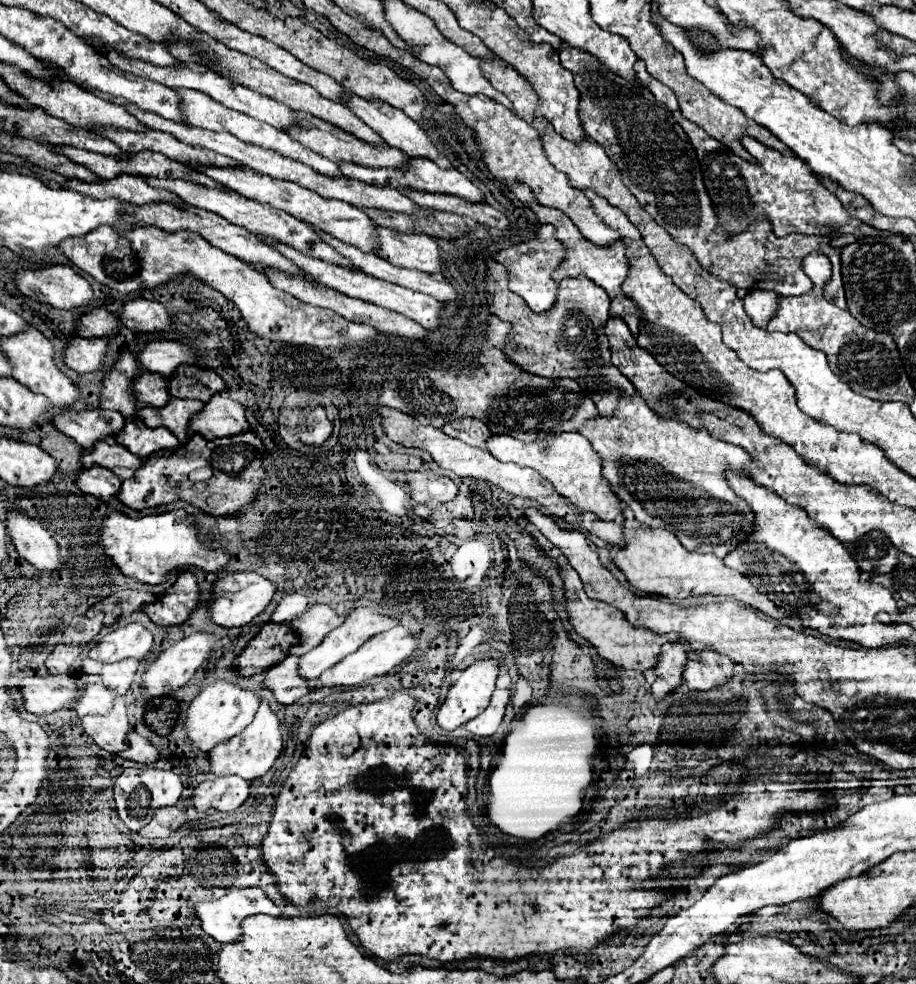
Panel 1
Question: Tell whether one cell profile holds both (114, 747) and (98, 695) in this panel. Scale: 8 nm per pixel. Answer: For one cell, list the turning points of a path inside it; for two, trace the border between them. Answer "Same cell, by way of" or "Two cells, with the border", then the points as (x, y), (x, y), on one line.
Two cells, with the border (82, 718), (90, 715), (108, 714), (113, 709), (115, 700), (117, 699), (118, 695)

